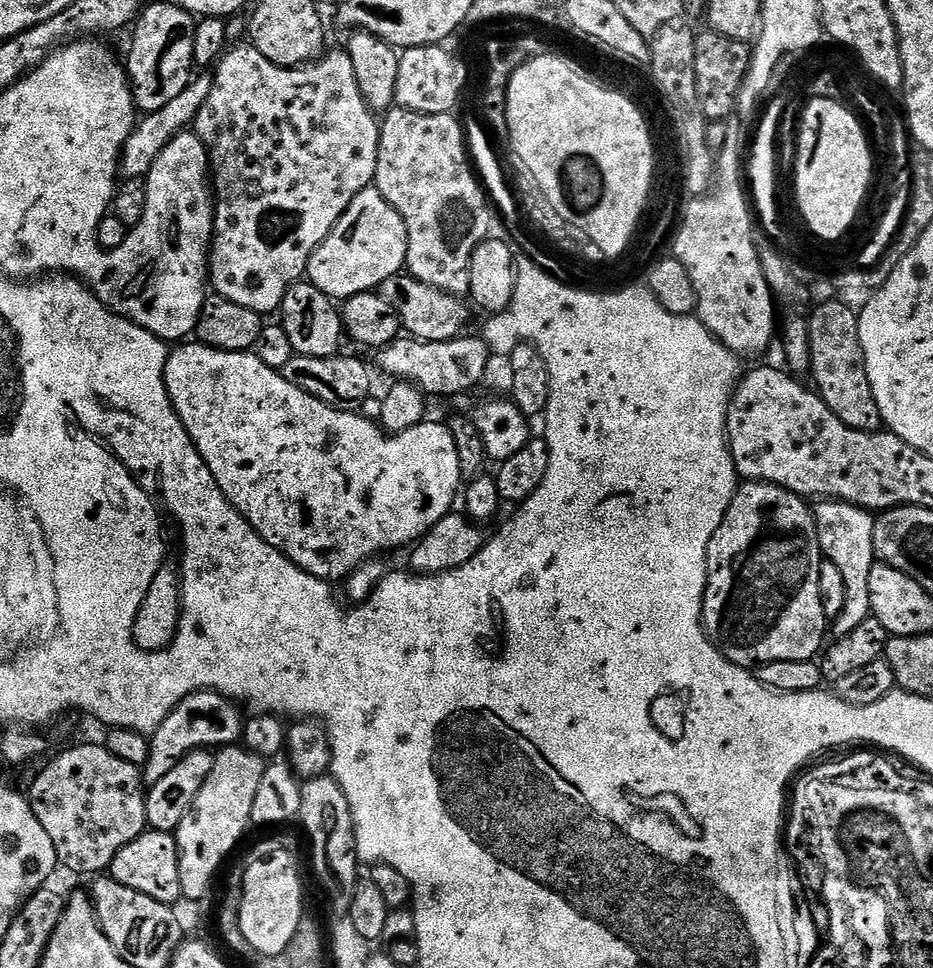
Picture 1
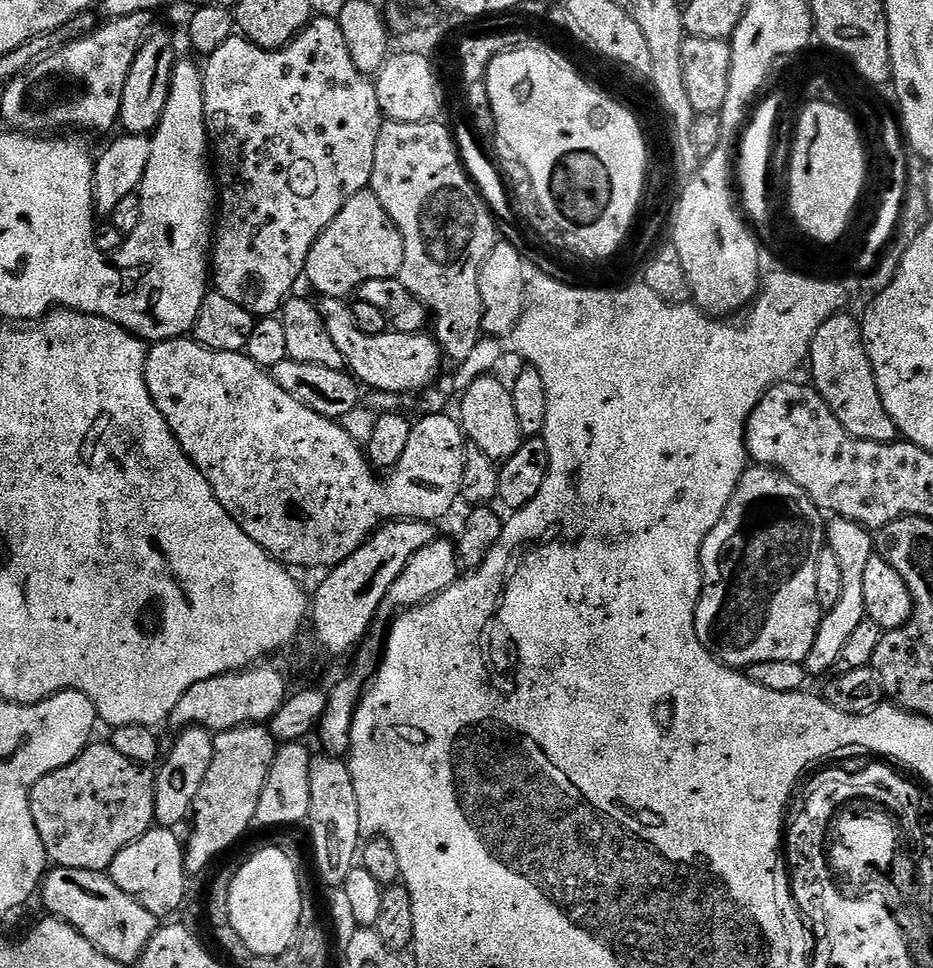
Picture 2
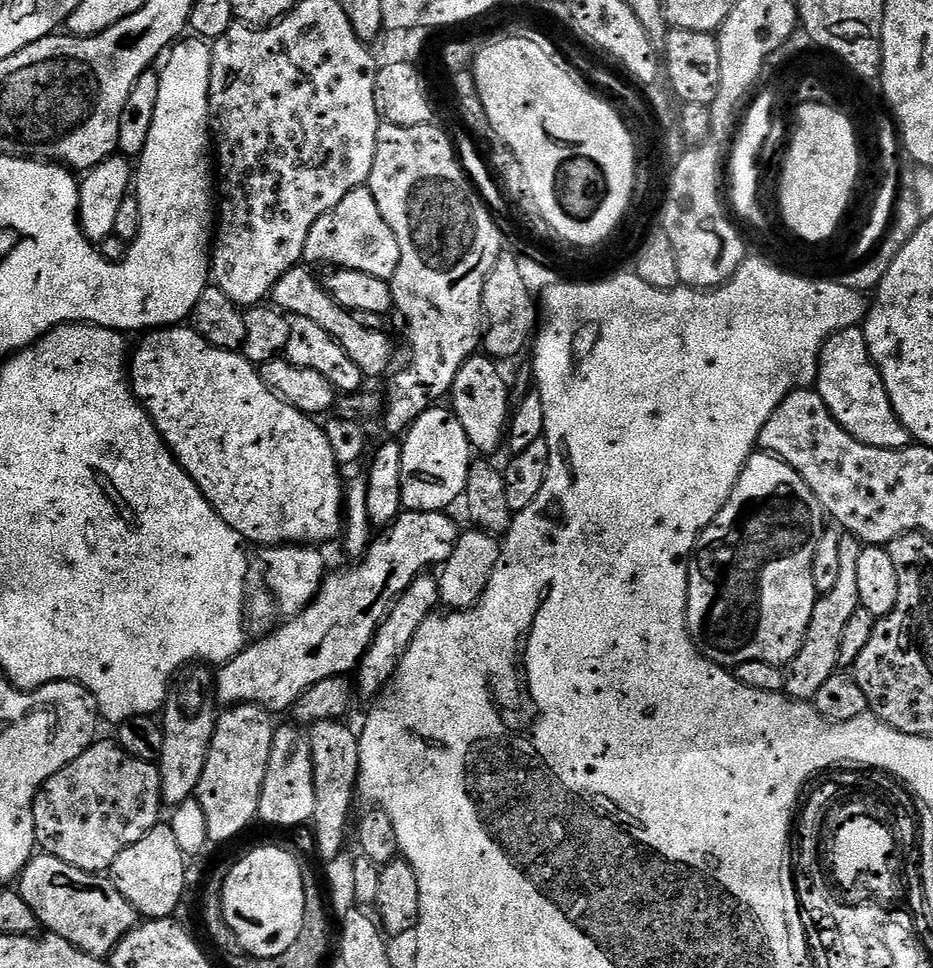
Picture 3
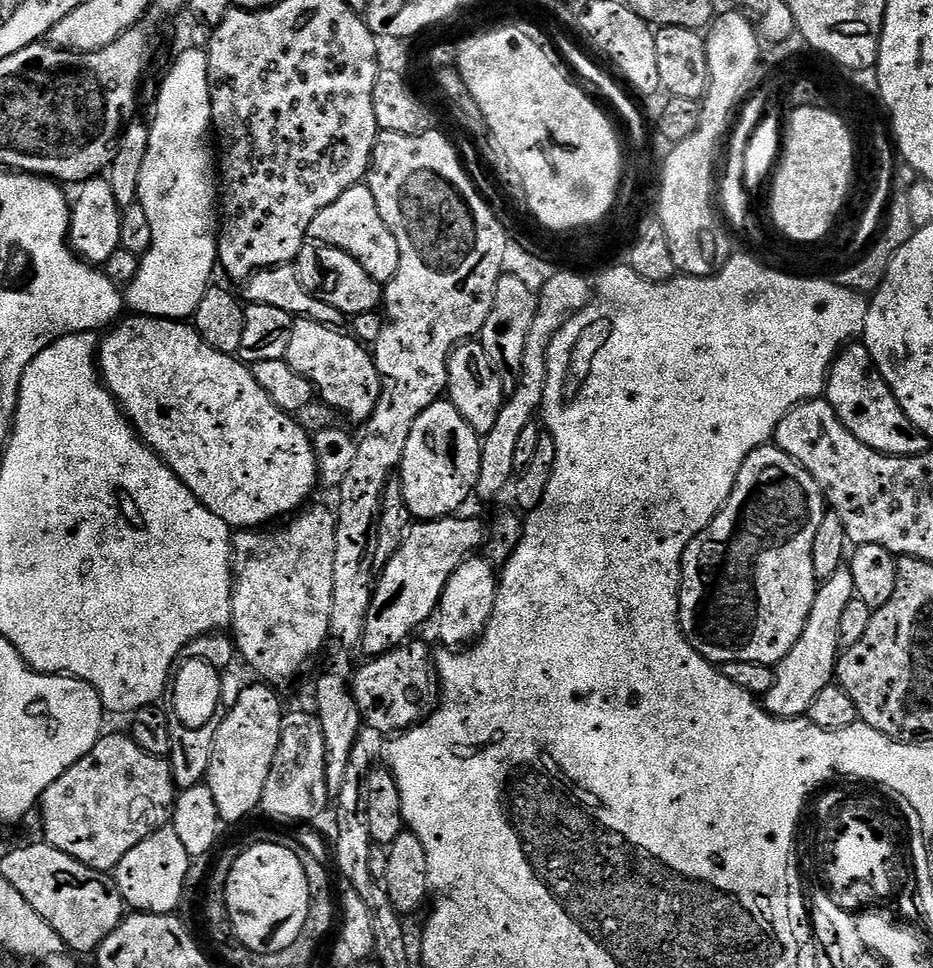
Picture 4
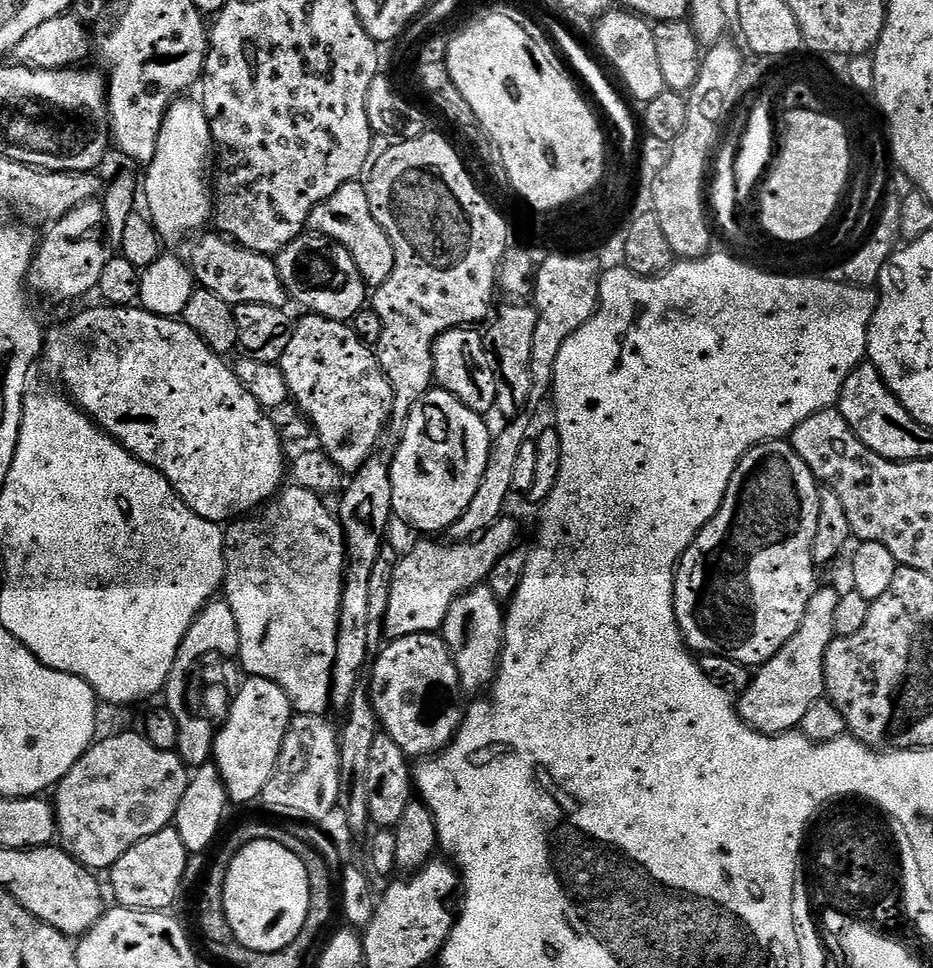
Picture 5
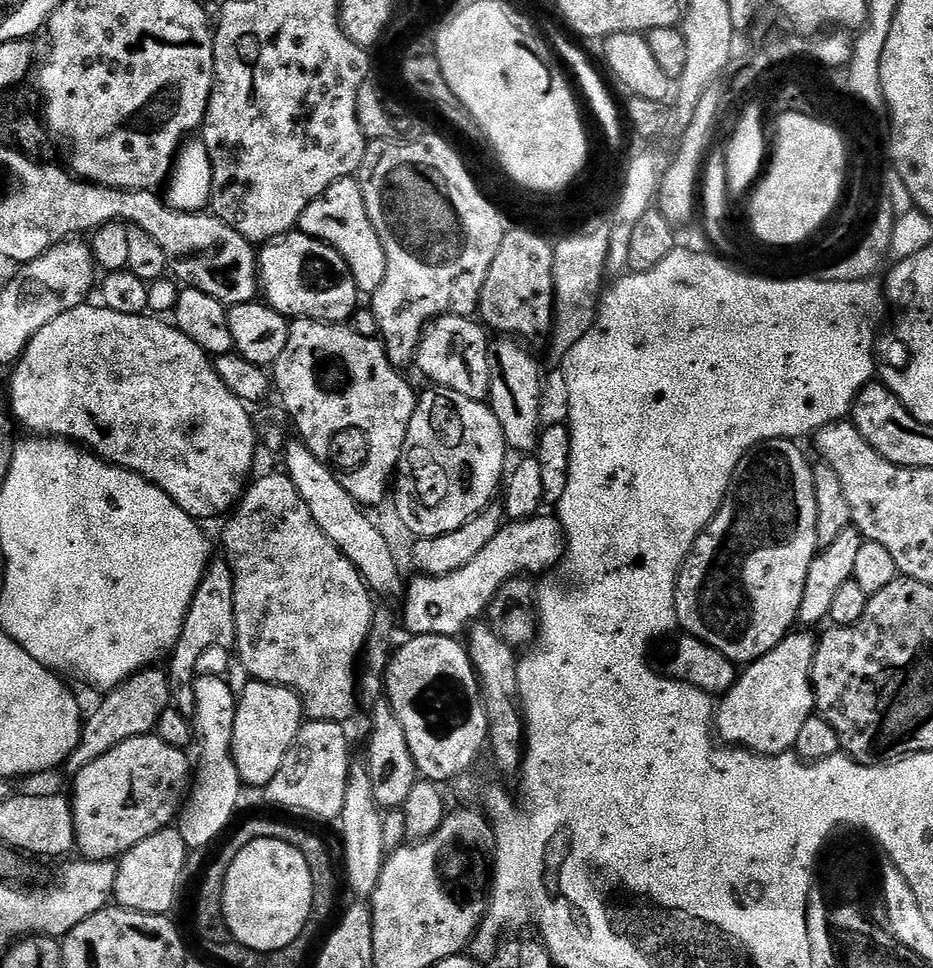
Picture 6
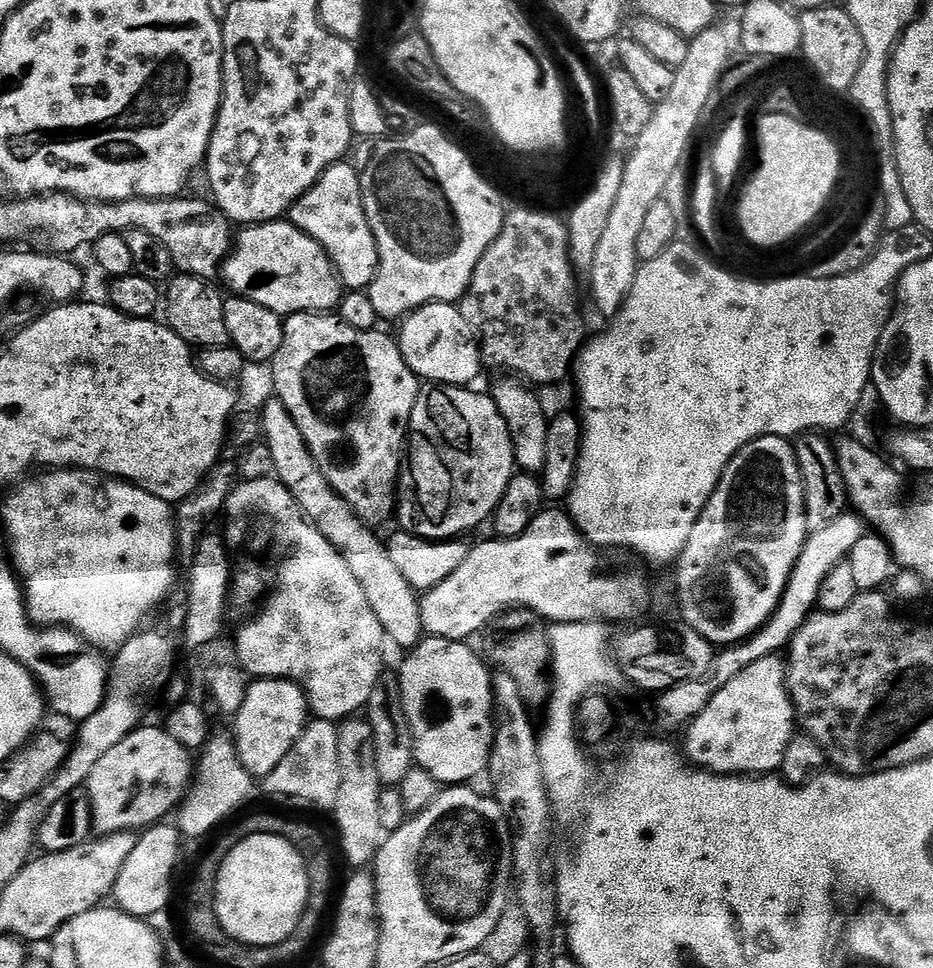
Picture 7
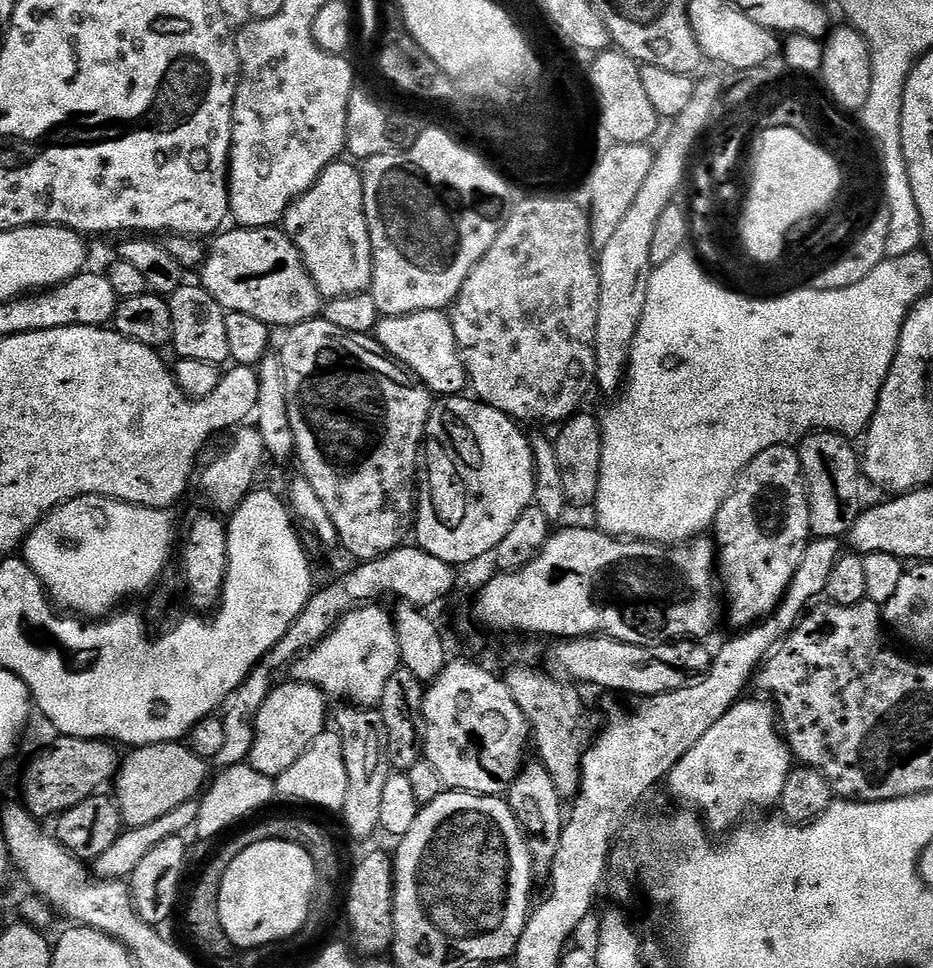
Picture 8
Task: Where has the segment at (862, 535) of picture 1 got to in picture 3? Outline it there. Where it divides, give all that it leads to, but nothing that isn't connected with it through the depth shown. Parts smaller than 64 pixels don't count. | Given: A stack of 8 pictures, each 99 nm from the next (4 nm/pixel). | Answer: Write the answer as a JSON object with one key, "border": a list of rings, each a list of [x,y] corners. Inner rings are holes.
{"border":[[[851,534],[840,537],[842,551],[838,553],[838,563],[842,570],[838,573],[838,586],[834,590],[823,593],[814,606],[814,614],[810,614],[810,626],[806,630],[804,645],[800,653],[792,659],[786,668],[786,692],[794,700],[805,702],[815,701],[818,690],[840,668],[840,647],[842,646],[842,633],[850,623],[854,610],[860,608],[858,598],[858,554],[862,547],[859,540]]]}

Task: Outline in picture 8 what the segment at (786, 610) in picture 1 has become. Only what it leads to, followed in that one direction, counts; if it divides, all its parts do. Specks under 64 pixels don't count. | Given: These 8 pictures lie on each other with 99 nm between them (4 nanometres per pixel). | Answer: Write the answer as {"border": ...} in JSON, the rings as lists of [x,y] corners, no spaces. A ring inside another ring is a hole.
{"border":[[[773,442],[761,448],[752,457],[752,461],[740,469],[730,491],[719,501],[714,517],[718,580],[722,585],[723,599],[724,596],[728,599],[728,616],[734,623],[744,624],[740,626],[748,626],[767,617],[784,599],[788,585],[797,575],[798,565],[801,563],[800,551],[812,532],[808,489],[804,486],[804,471],[800,469],[800,453],[795,447],[787,448],[788,446],[784,442]]]}

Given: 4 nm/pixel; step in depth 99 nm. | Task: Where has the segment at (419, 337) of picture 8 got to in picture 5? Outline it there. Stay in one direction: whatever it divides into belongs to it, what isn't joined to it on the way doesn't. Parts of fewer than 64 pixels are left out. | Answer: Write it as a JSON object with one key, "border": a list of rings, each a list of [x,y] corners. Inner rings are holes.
{"border":[[[471,327],[451,328],[436,340],[432,348],[434,358],[434,380],[445,392],[458,398],[470,410],[481,414],[491,413],[496,407],[495,364],[488,355],[484,337]]]}

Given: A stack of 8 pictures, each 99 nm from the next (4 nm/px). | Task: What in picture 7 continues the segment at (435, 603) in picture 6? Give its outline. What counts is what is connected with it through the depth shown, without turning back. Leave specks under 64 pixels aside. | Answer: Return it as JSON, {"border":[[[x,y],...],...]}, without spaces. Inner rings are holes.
{"border":[[[552,506],[549,512],[546,512],[546,510],[538,511],[532,520],[532,524],[521,536],[516,536],[512,539],[493,538],[494,540],[488,540],[478,548],[476,546],[456,573],[450,574],[440,585],[436,585],[430,591],[423,593],[420,609],[422,610],[422,626],[425,633],[428,636],[437,636],[447,640],[468,642],[471,641],[470,638],[475,632],[481,631],[480,633],[483,633],[496,617],[502,616],[506,612],[511,612],[513,608],[529,608],[530,611],[539,614],[541,620],[551,622],[552,624],[594,624],[607,622],[609,625],[615,626],[615,624],[624,624],[627,620],[642,619],[652,608],[652,588],[648,585],[647,574],[644,573],[645,565],[638,562],[637,557],[632,554],[605,554],[603,551],[597,550],[584,539],[584,533],[573,524],[572,518],[567,511],[560,509],[559,512],[556,508],[559,507]]]}

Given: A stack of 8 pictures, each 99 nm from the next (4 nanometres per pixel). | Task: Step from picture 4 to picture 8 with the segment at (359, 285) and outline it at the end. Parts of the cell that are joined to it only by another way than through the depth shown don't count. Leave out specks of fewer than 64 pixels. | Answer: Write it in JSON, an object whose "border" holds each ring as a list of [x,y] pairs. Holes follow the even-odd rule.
{"border":[[[235,226],[227,232],[221,231],[215,237],[212,249],[207,249],[202,263],[199,265],[199,283],[226,310],[249,312],[269,326],[284,324],[291,326],[303,320],[311,320],[321,311],[322,297],[316,288],[311,274],[306,270],[304,259],[287,232],[276,226]]]}

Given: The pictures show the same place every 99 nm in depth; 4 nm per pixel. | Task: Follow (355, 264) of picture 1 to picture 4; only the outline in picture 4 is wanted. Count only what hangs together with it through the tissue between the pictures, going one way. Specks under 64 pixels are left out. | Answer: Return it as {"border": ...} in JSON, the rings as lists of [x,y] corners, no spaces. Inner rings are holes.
{"border":[[[367,183],[354,185],[338,202],[330,202],[326,210],[318,210],[318,218],[310,222],[309,237],[316,244],[329,244],[354,258],[381,286],[388,283],[398,274],[398,241],[394,234],[382,222],[382,214],[378,214],[378,202],[374,202],[374,194],[370,194]]]}

